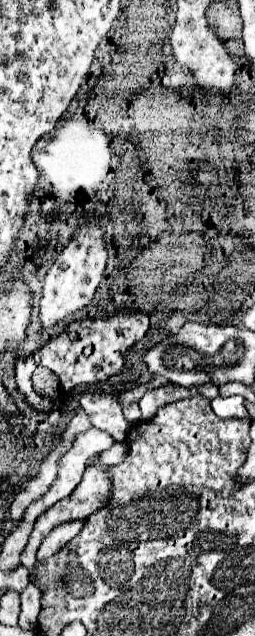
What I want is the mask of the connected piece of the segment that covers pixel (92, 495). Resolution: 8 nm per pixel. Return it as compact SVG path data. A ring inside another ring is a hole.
M116 442L110 449L100 454L98 464L86 468L78 488L72 492L70 498L64 498L64 500L56 502L50 510L46 510L42 516L38 516L38 520L34 524L34 530L32 530L30 538L28 538L28 544L26 544L24 552L22 552L22 566L26 566L30 572L34 572L34 562L36 562L38 546L40 546L40 542L44 540L44 536L54 526L58 526L62 522L72 522L72 520L86 520L96 508L102 508L102 504L106 504L106 500L110 496L110 486L112 483L109 481L108 474L106 474L106 468L118 464L120 460L124 460L124 456L126 456L126 446L122 442Z

